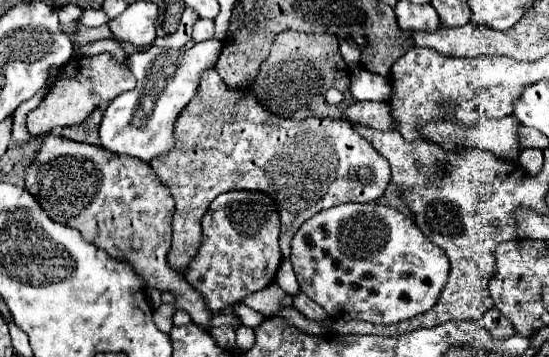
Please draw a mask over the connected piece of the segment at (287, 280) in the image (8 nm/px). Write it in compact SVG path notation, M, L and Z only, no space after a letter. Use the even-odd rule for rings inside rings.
M283 259L283 261L281 261L281 265L279 265L279 273L275 275L275 283L277 283L281 289L285 289L285 293L289 293L289 295L295 293L295 291L299 289L289 259Z

